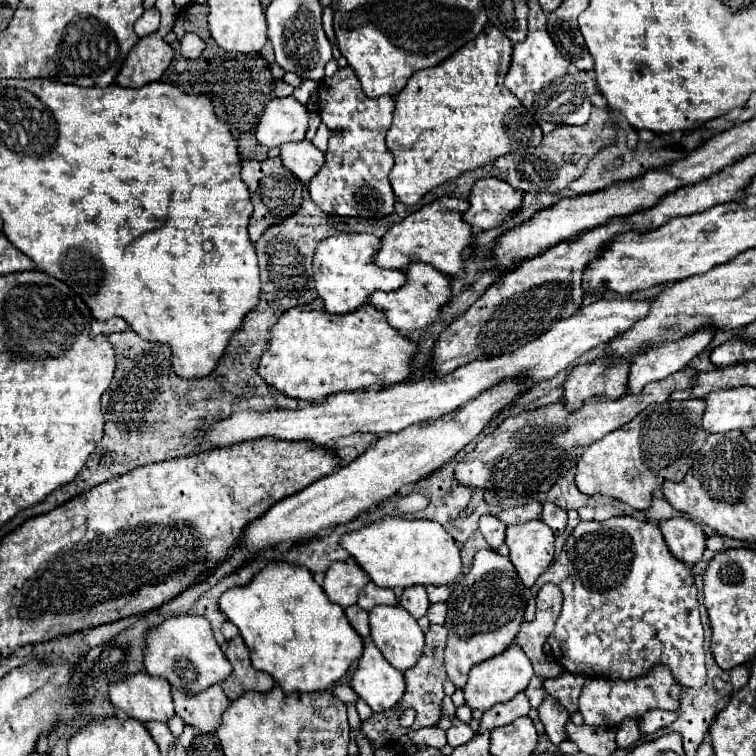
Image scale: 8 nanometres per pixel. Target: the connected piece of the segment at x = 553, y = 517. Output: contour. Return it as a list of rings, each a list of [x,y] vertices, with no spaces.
[[[540,502],[542,504],[542,520],[552,528],[552,532],[556,536],[562,534],[562,530],[566,528],[566,510],[554,506],[552,502]]]

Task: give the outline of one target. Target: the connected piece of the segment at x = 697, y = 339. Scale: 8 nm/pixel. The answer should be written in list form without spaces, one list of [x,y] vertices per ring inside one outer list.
[[[706,326],[706,330],[698,330],[698,334],[690,334],[678,342],[642,350],[642,354],[638,354],[630,366],[628,392],[640,392],[648,382],[668,378],[670,374],[686,368],[688,362],[712,342],[712,338],[714,330]]]

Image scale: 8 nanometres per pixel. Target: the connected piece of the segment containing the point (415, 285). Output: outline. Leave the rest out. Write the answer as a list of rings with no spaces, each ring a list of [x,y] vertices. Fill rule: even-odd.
[[[410,264],[406,268],[406,284],[396,292],[374,292],[370,296],[370,304],[386,314],[392,328],[396,328],[400,334],[406,334],[434,324],[440,316],[440,310],[448,304],[450,292],[452,280],[448,274],[434,270],[430,264]]]

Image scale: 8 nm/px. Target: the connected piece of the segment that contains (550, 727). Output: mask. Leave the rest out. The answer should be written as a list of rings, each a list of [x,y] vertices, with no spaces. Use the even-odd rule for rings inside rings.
[[[546,696],[544,702],[538,706],[538,716],[546,728],[548,738],[552,740],[552,744],[560,744],[562,740],[566,740],[566,732],[564,732],[564,724],[570,718],[566,708],[552,696]]]

